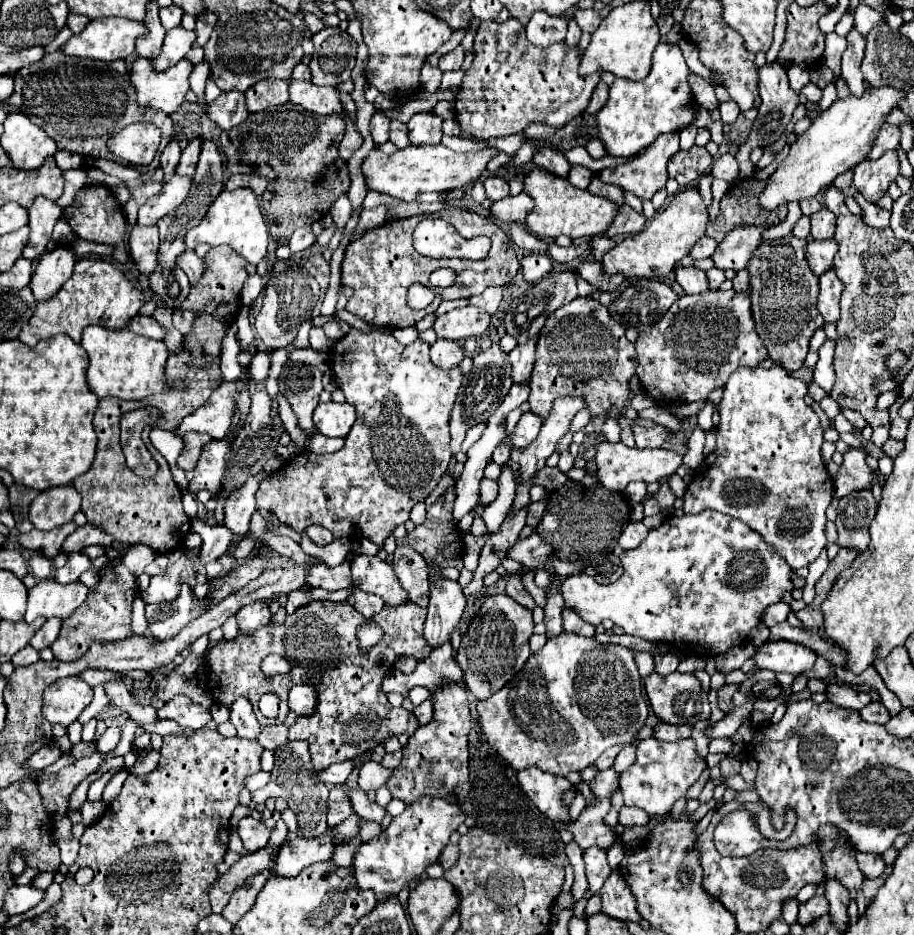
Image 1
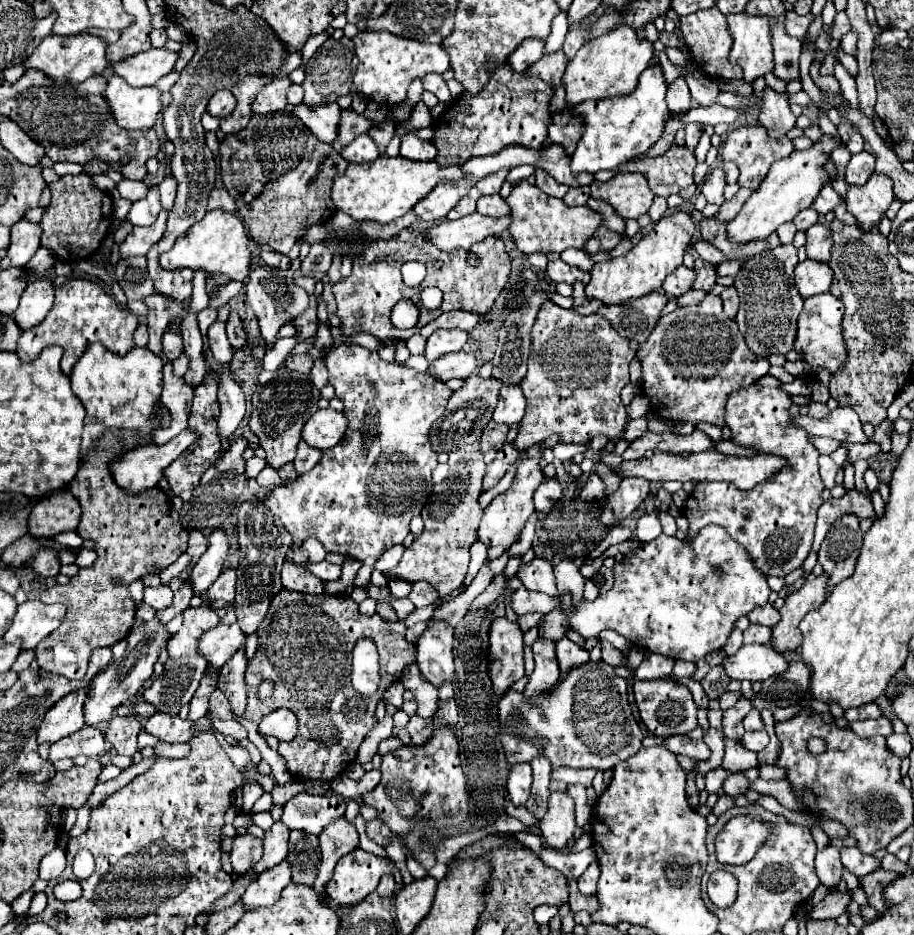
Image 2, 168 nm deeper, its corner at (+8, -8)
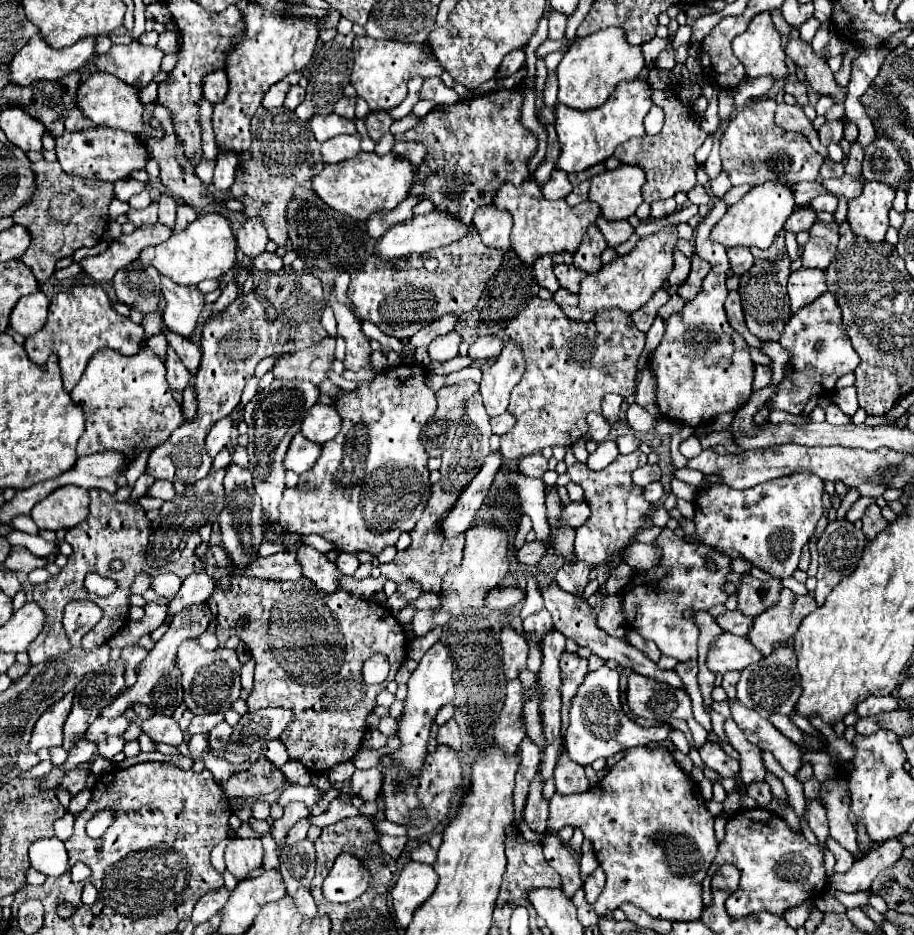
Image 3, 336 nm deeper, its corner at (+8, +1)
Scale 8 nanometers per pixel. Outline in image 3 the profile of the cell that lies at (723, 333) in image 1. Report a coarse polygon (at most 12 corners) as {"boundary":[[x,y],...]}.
{"boundary":[[723,198],[695,230],[711,264],[649,358],[661,414],[693,428],[751,396],[725,316]]}

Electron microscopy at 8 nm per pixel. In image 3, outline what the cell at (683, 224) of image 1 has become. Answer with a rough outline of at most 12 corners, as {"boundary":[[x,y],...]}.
{"boundary":[[677,224],[581,280],[579,308],[631,314],[673,268]]}

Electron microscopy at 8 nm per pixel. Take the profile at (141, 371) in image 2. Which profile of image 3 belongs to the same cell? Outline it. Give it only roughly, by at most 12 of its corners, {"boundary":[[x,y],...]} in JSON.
{"boundary":[[151,348],[89,360],[77,456],[135,460],[183,422]]}

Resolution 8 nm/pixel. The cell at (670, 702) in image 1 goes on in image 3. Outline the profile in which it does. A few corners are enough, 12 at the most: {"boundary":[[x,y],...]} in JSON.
{"boundary":[[633,672],[629,708],[649,720],[693,718],[685,690]]}

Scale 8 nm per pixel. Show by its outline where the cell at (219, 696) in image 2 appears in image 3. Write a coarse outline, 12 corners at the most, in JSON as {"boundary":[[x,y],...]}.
{"boundary":[[179,646],[193,714],[227,712],[241,696],[235,650]]}

